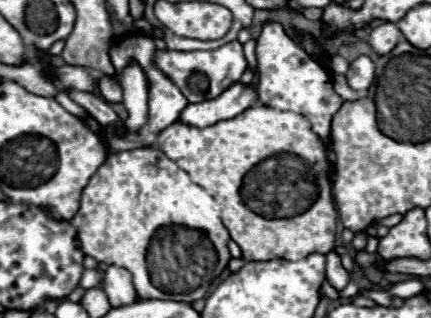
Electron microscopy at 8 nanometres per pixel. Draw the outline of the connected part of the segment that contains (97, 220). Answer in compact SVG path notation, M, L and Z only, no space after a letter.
M153 146L109 154L85 186L81 208L71 224L75 226L81 248L87 256L93 256L97 262L123 266L133 274L133 286L141 300L199 300L207 294L211 280L227 266L231 258L227 248L231 236L215 210L215 200L203 188L193 184L189 176L179 170L175 162L171 162L159 148Z

